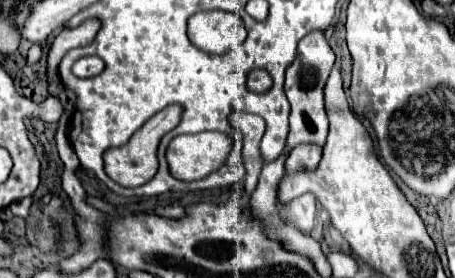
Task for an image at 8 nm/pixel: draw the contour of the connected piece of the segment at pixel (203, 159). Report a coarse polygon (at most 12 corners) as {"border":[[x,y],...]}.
{"border":[[223,132],[181,134],[167,148],[183,182],[221,168],[233,150]]}

